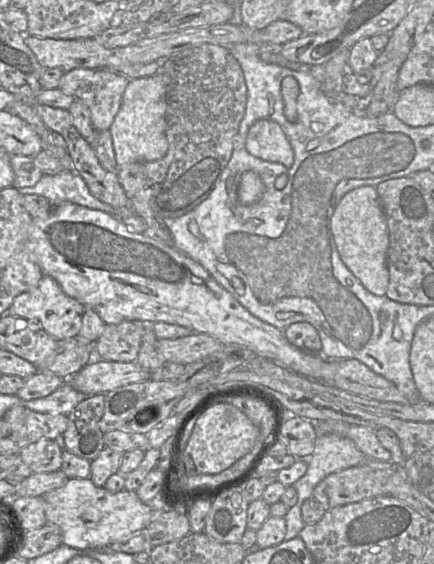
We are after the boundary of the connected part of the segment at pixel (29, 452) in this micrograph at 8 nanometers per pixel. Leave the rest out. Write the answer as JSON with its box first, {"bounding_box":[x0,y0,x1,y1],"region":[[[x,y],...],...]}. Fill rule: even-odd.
{"bounding_box":[19,438,63,473],"region":[[[41,438],[19,451],[19,456],[33,473],[61,470],[63,450],[55,440]]]}

